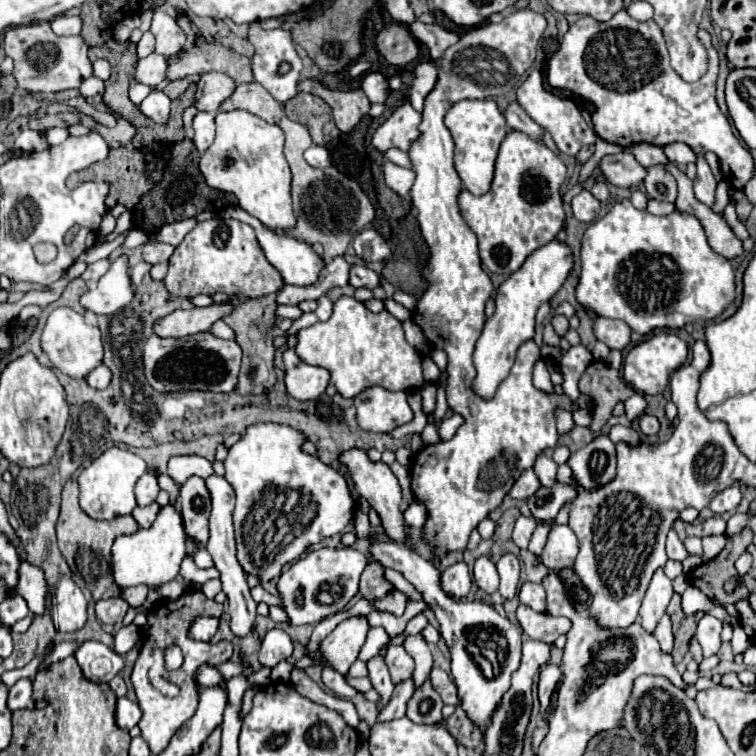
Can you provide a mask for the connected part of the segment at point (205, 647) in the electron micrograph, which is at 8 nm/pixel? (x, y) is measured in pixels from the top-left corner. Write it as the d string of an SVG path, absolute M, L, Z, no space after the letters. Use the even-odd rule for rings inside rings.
M185 591L177 601L165 601L159 607L153 607L147 613L147 625L143 629L145 639L143 647L139 651L139 659L135 661L131 683L137 693L139 707L143 711L143 717L139 721L141 735L147 741L151 755L159 755L165 751L167 743L179 731L179 727L189 721L195 711L197 711L197 699L199 699L199 687L195 683L195 671L199 665L209 663L209 665L219 665L231 659L233 655L233 645L231 641L221 641L221 643L201 643L193 641L189 637L189 627L199 615L211 615L219 617L223 611L223 605L207 599L201 591ZM167 645L179 645L185 657L185 663L175 671L175 681L171 681L171 673L163 665L163 649Z

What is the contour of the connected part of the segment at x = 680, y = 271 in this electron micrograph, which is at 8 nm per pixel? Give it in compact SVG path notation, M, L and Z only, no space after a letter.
M623 199L583 233L581 275L575 295L585 309L593 309L599 317L621 319L633 331L647 335L653 329L683 328L697 319L710 321L719 317L735 301L735 271L725 257L709 247L697 217L677 209L671 215L657 217L647 209L635 209L629 199Z

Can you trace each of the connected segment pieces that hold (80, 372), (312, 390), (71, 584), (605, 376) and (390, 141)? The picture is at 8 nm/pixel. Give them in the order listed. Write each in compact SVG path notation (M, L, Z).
M59 307L49 315L41 335L41 349L47 353L53 367L73 379L85 379L97 365L103 363L103 341L99 327L87 325L83 315L69 307Z
M297 335L289 336L287 351L283 355L287 393L297 401L317 399L325 393L325 387L329 385L329 373L323 367L311 367L303 363L295 353L296 343Z
M65 569L51 599L51 617L61 633L77 631L87 621L87 599L83 589L75 583L73 573Z
M599 361L587 367L587 371L583 373L583 379L579 379L579 391L587 395L593 403L593 409L591 409L593 419L589 425L593 433L599 433L607 425L611 411L619 401L627 401L635 393L619 377L617 369L611 369L609 365Z
M403 103L393 111L393 115L375 131L373 135L373 147L377 147L381 153L385 153L391 147L409 151L411 143L419 137L419 123L421 113L417 113L411 103Z

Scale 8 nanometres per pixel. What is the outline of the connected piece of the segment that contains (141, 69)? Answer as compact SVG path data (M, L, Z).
M151 53L145 59L139 59L137 71L135 71L135 81L145 83L149 87L157 87L161 81L167 77L167 57L159 53Z

